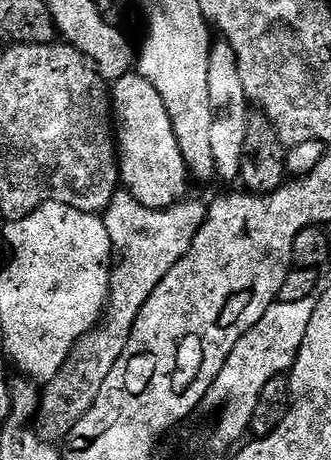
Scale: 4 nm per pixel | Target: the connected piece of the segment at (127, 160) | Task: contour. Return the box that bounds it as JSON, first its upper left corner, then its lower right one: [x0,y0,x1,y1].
[112,72,188,210]

